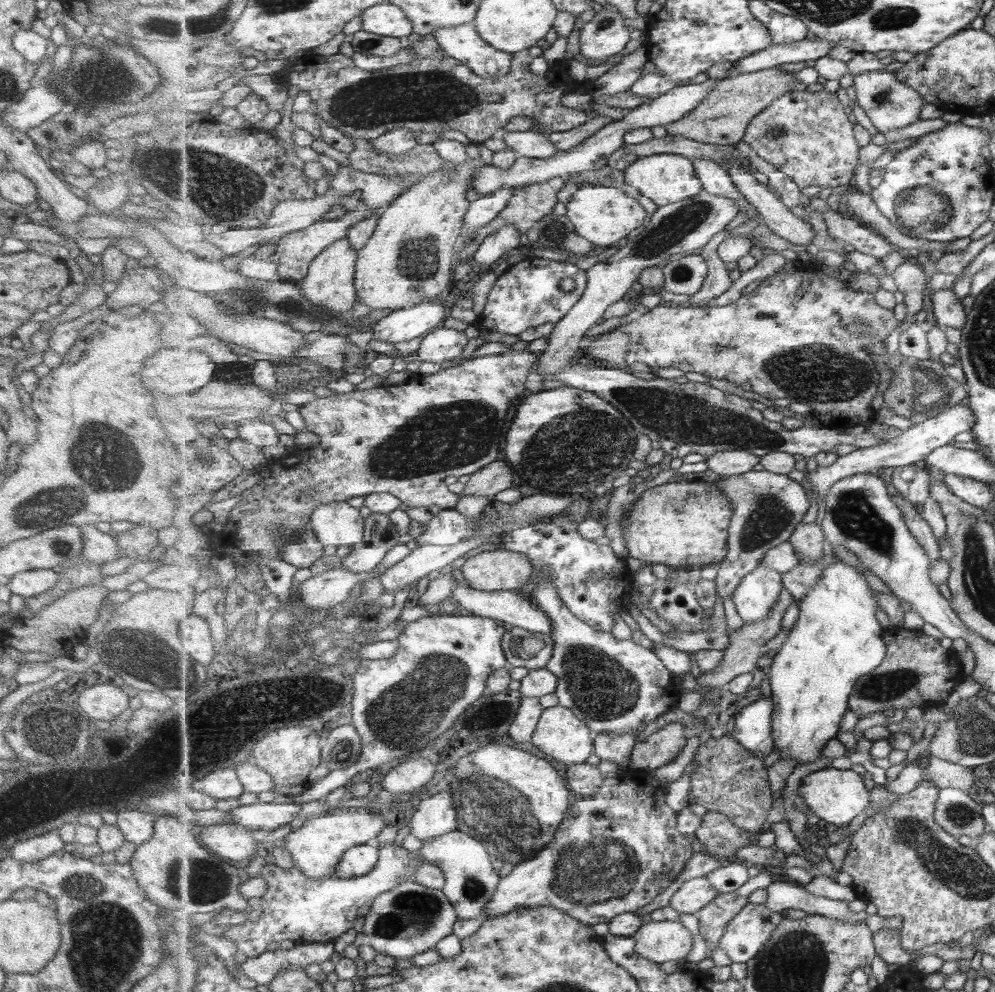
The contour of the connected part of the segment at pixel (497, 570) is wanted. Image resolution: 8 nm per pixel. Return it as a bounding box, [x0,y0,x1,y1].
[459,549,535,592]

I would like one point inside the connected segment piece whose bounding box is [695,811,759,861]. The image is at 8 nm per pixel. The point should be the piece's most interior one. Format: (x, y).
(719, 835)

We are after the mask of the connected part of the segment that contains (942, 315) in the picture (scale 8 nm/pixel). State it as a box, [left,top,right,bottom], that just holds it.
[931,289,968,330]

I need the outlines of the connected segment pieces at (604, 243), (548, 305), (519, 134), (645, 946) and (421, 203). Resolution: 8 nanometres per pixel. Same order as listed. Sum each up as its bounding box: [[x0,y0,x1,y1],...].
[[566,184,647,249],[477,255,588,337],[500,130,560,158],[632,921,693,964],[354,157,485,312]]

